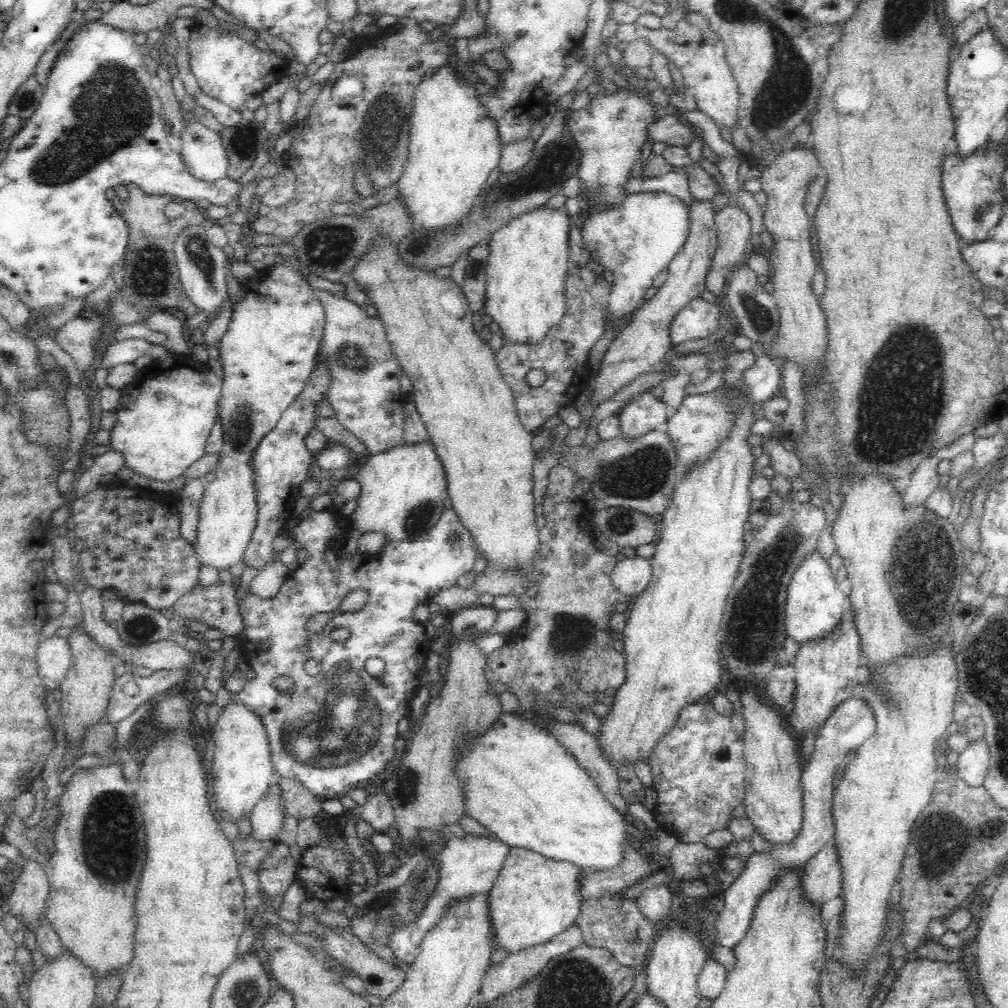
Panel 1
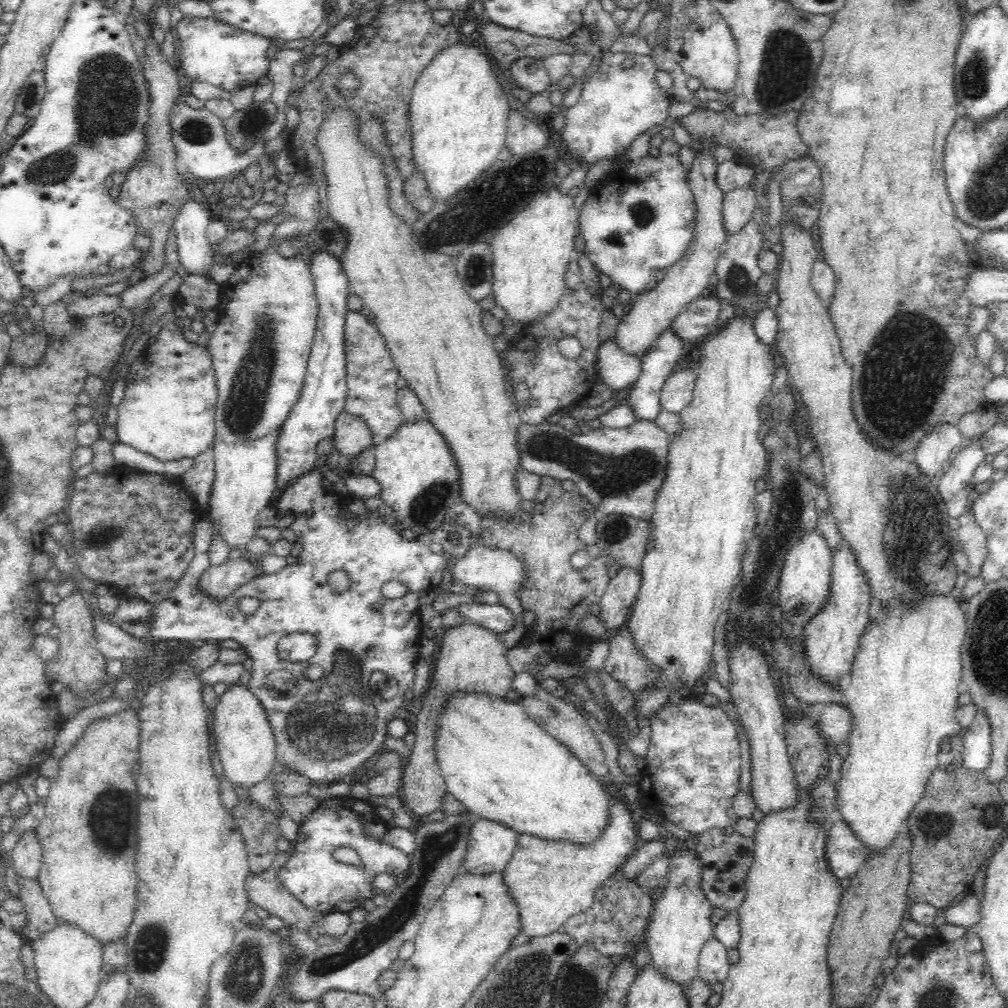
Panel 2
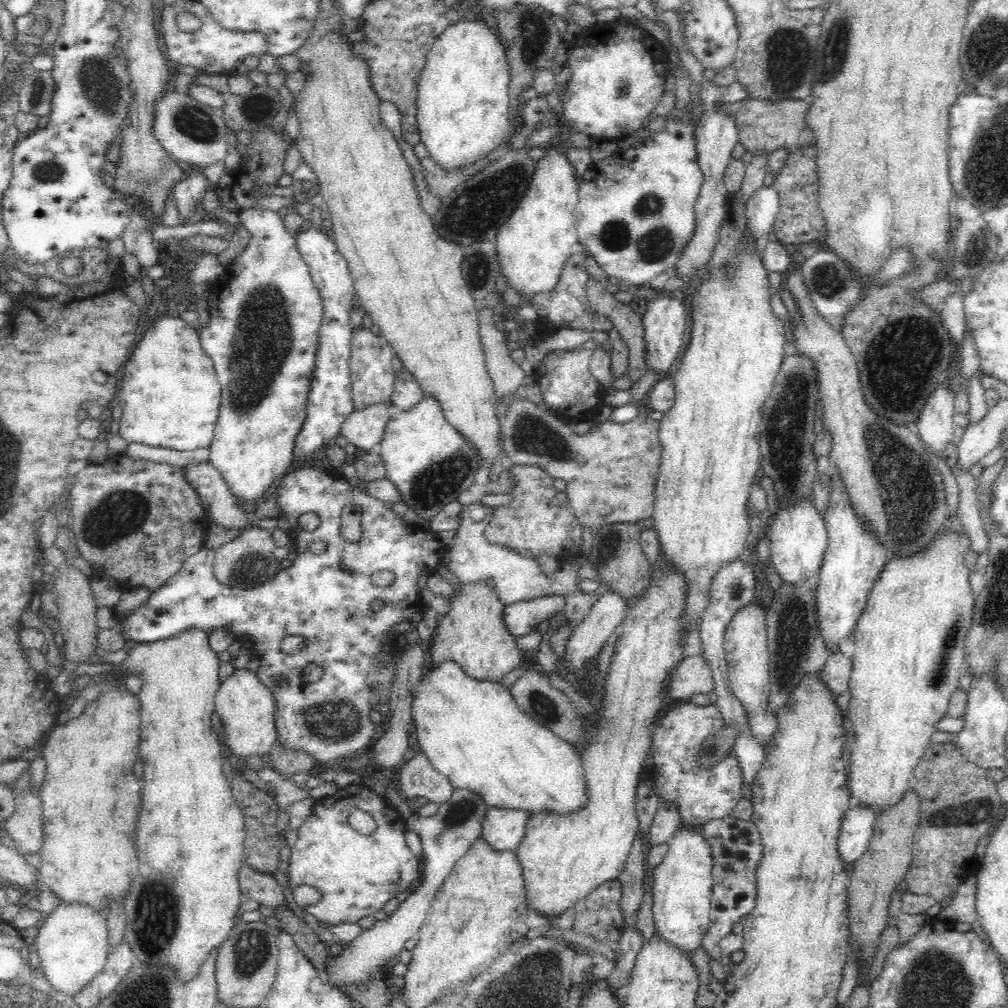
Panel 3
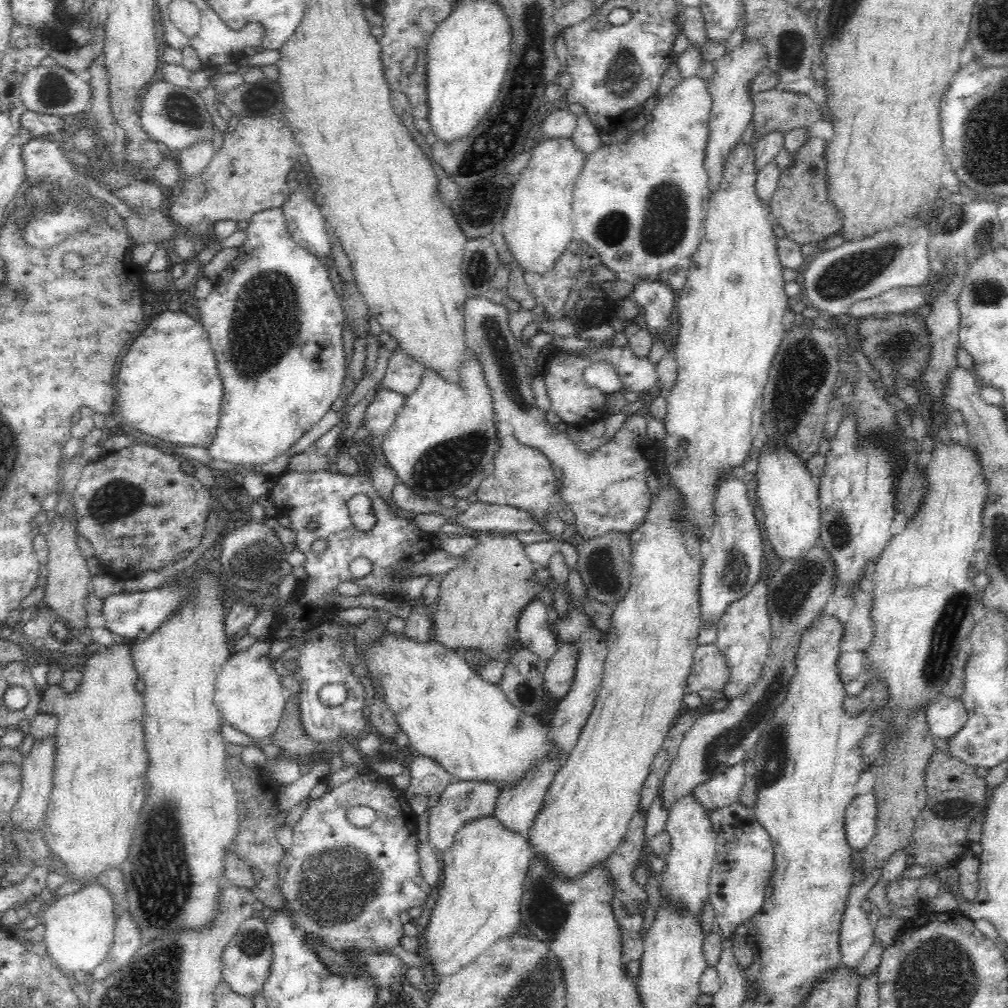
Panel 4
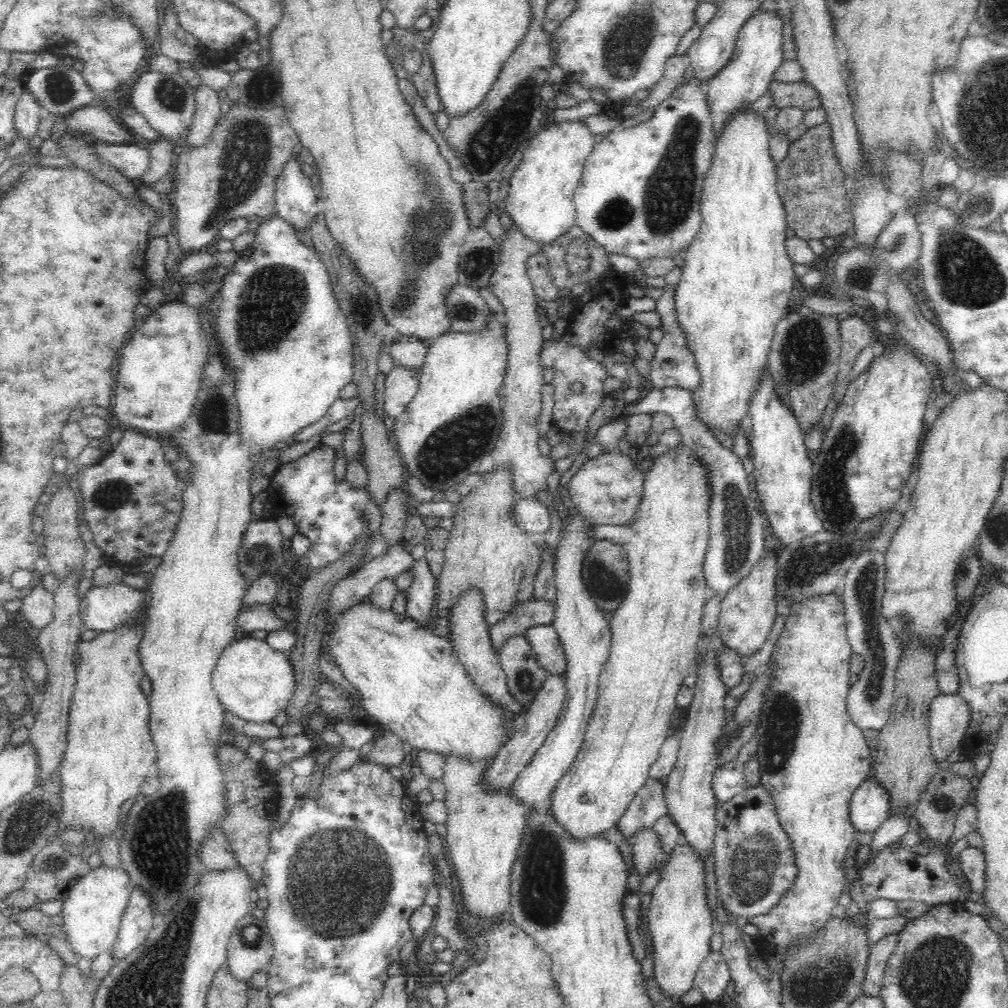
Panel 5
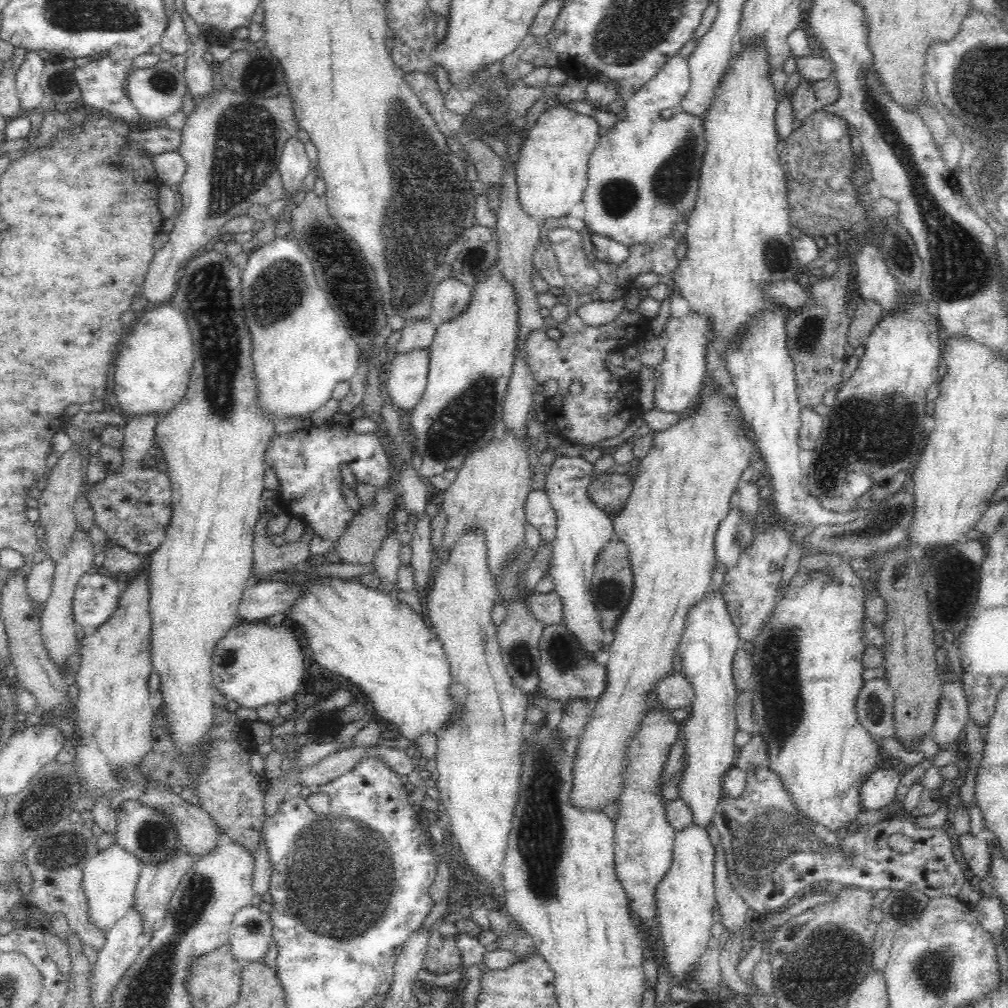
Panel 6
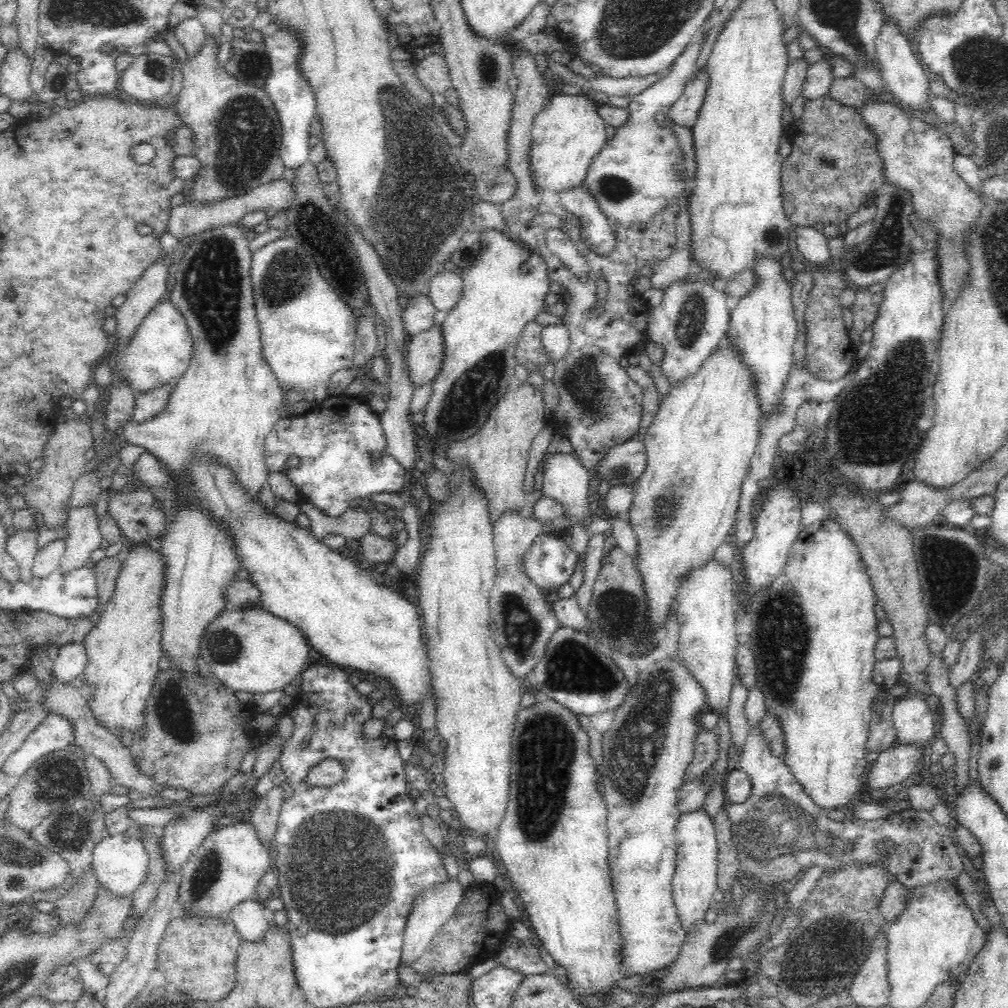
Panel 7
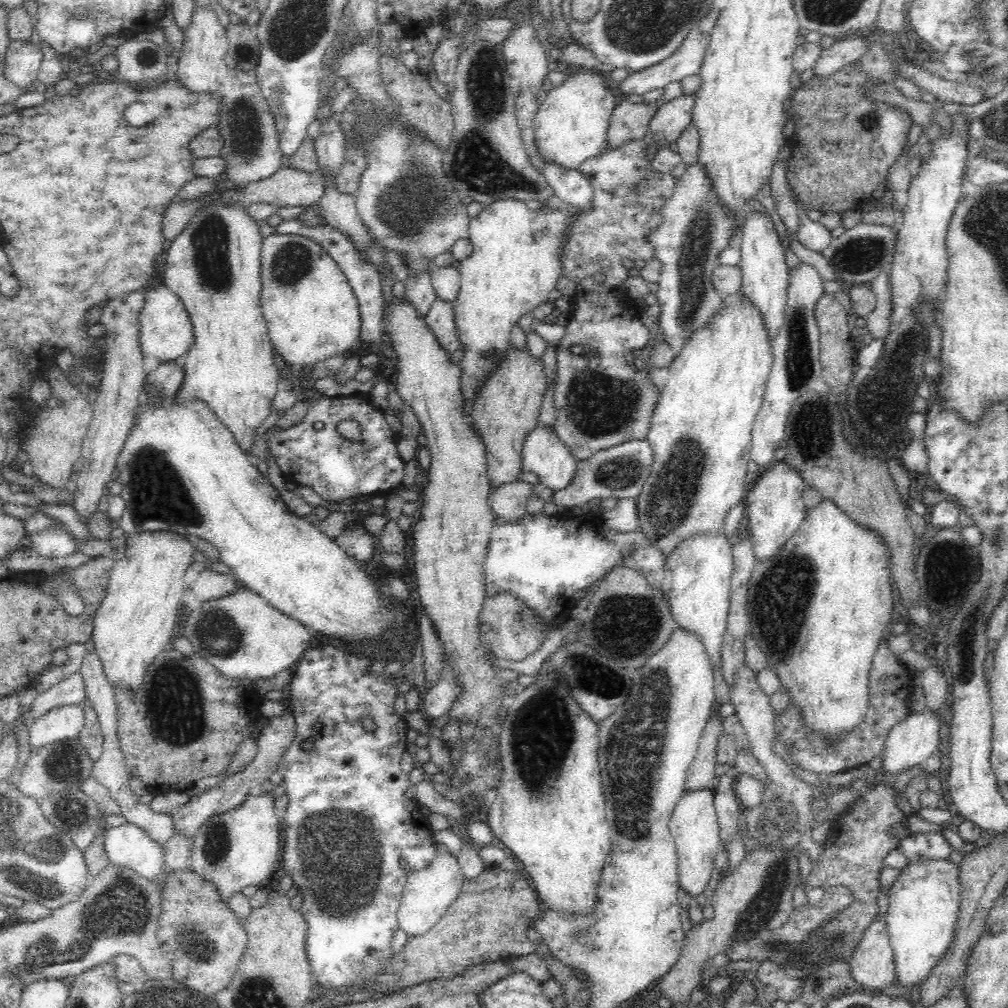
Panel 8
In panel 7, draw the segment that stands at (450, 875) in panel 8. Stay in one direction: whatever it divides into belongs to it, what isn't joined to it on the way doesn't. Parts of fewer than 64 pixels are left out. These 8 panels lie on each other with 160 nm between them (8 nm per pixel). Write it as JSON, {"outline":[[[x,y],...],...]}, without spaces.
{"outline":[[[446,879],[443,883],[438,883],[431,889],[426,889],[415,902],[408,920],[406,921],[406,932],[403,938],[401,949],[401,966],[412,968],[414,962],[426,954],[426,949],[430,948],[434,936],[440,933],[440,928],[454,916],[455,910],[461,903],[463,896],[462,887],[457,879]]]}

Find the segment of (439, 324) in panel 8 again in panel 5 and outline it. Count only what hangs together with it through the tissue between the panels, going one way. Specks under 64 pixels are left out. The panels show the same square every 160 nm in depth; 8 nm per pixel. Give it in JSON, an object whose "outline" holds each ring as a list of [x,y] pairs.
{"outline":[[[394,365],[385,378],[384,418],[395,420],[399,417],[414,398],[415,392],[418,392],[418,373],[414,369]]]}

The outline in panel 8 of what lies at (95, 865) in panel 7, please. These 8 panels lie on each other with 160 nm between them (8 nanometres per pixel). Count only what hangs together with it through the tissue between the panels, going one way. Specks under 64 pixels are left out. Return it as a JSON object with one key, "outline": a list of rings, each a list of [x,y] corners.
{"outline":[[[127,822],[108,827],[102,837],[108,865],[132,869],[149,881],[156,879],[164,862],[165,851],[146,832]]]}

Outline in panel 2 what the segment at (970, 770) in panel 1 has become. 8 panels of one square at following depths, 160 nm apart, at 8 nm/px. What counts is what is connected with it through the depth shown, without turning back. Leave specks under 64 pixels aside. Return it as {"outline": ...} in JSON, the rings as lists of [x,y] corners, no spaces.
{"outline":[[[978,710],[973,723],[965,730],[963,750],[957,764],[972,771],[983,771],[991,761],[991,726],[984,711]]]}

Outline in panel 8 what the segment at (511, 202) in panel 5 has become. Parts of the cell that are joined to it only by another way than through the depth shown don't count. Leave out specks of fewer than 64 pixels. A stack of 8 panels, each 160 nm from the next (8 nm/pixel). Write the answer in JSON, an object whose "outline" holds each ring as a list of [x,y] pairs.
{"outline":[[[577,70],[564,84],[546,92],[534,122],[537,152],[544,164],[578,169],[588,159],[606,152],[609,123],[620,99],[612,83],[599,71]]]}

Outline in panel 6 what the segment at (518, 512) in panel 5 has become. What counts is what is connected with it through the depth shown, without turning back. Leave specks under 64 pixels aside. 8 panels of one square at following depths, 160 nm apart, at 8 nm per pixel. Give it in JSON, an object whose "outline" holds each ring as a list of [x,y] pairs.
{"outline":[[[532,489],[524,507],[527,525],[538,529],[542,538],[544,538],[545,543],[539,548],[540,552],[551,550],[551,544],[556,535],[557,521],[548,494],[545,490]]]}

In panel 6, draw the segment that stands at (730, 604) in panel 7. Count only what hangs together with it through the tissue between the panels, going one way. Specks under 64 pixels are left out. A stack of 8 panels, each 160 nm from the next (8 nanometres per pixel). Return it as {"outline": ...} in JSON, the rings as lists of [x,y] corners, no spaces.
{"outline":[[[721,592],[716,594],[706,594],[702,602],[690,607],[689,616],[686,619],[686,626],[677,648],[678,658],[681,659],[682,673],[690,681],[694,689],[694,698],[688,706],[688,716],[682,723],[680,740],[684,749],[684,766],[680,770],[678,778],[678,799],[686,807],[690,807],[692,813],[692,822],[702,829],[706,829],[715,815],[715,810],[724,799],[722,790],[722,776],[730,770],[735,764],[738,747],[734,745],[735,733],[737,732],[736,695],[738,689],[734,684],[732,676],[732,662],[736,650],[740,647],[738,640],[738,631],[732,622],[730,613],[726,609]]]}

